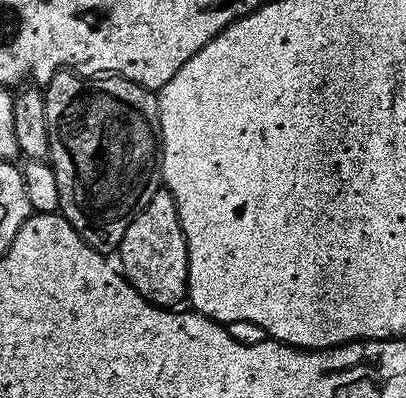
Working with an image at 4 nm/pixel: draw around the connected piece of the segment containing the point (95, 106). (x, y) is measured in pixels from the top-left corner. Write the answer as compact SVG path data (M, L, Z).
M63 69L45 84L49 166L54 166L60 214L99 253L117 252L128 225L162 183L158 96L120 75L87 77Z

